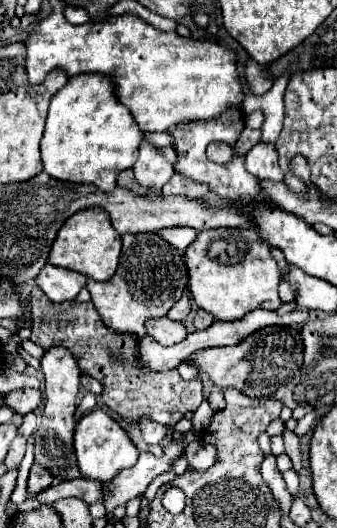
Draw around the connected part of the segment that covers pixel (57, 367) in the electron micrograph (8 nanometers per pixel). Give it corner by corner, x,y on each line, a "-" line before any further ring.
48,348
40,358
40,370
46,380
44,388
44,418
40,428
36,430
36,450
34,460
48,468
60,480
80,478
78,466
74,464
74,448
72,448
72,434
74,434
74,410
76,410
76,394
80,386
80,368
74,356
70,356
68,348

